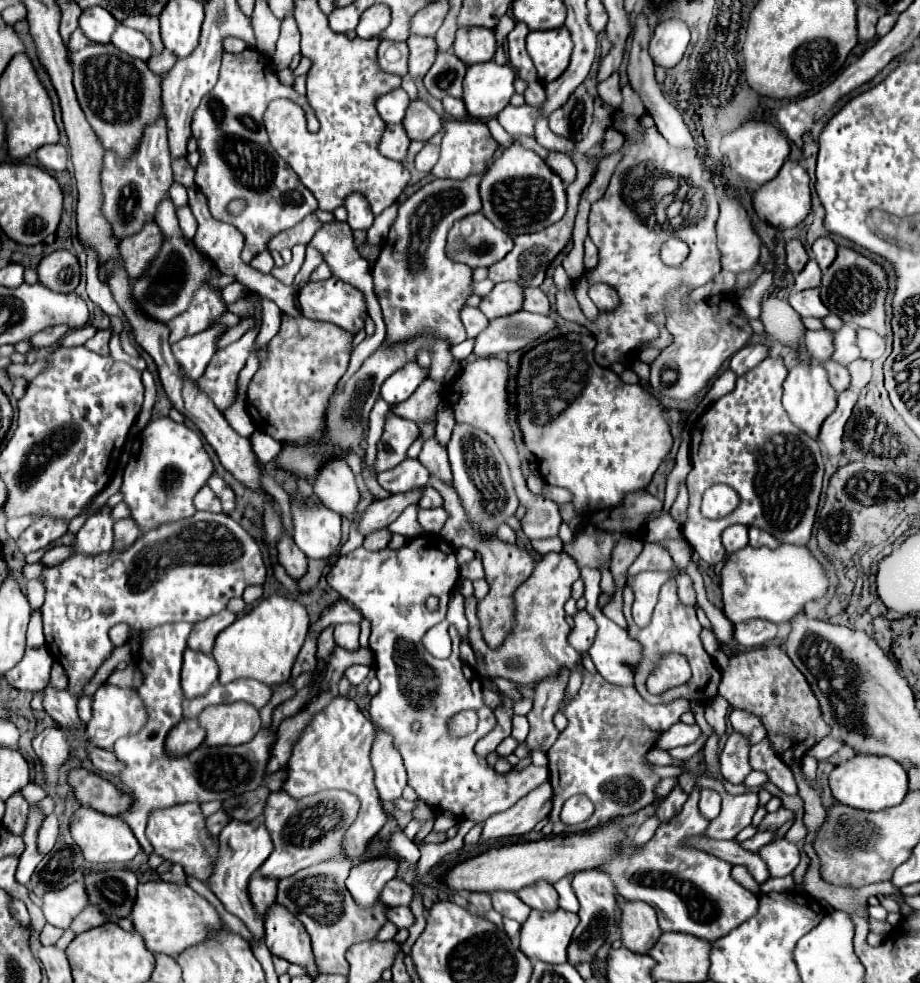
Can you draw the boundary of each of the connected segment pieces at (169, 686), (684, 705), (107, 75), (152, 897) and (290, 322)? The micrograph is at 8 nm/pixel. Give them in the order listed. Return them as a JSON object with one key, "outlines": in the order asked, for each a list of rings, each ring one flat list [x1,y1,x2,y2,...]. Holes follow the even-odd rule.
{"outlines":[[[169,623,145,631,145,641,139,653,139,669,143,671,145,681,139,687,139,695,147,707,149,721,135,737,123,737,113,747,113,753,127,763,127,769,121,773,121,781,133,795,133,805,125,815,121,815,121,819,131,827,133,835,137,837,145,853,153,853,151,843,145,837,145,825,155,809,165,809,191,801,197,803,215,799,225,801,229,797,239,797,247,791,255,791,265,783,271,747,277,739,277,733,271,731,271,727,263,727,255,735,255,739,245,745,237,747,201,745,199,749,195,749,185,757,169,757,165,753,163,743,167,733,183,719,181,717,183,691,179,685,179,675,189,633,191,633,189,623]],[[585,671,583,685,581,685,579,693,563,709,565,717,569,719,569,725,559,733,557,741,547,751,549,783,553,785,553,793,555,793,555,797,553,797,553,811,549,815,549,819,553,823,553,835,573,835,573,833,591,831,591,829,603,827,603,825,619,819,619,817,631,815,631,813,643,809,645,805,653,803,655,801,653,789,655,789,659,777,645,767,645,755,655,745,655,741,661,737,661,733,666,732,669,727,677,723,681,715,689,710,689,701,686,699,677,699,677,701,667,703,667,705,651,705,651,703,643,701,643,697,637,693,635,687,611,685,611,683,603,681,603,677,591,675,591,673],[579,793,587,795,593,801,595,813,585,823,563,825,561,819,559,819,561,807,563,807,563,803,571,795,579,795]],[[79,29,71,33,67,49,71,51,77,101,87,121,91,123,105,149,115,149,119,153,119,159,125,161,135,151,135,145,139,143,139,135,143,135,145,125,155,121,155,117,159,115,161,77,157,77,145,61,129,57,113,45,93,43,83,37]],[[149,881,139,885,137,899,131,909,131,921,151,953,165,953,171,957,177,957,187,947,205,941,209,929,221,929,223,925,215,907,205,897,195,893,191,887,165,881]],[[281,313,281,329,269,341,267,357,259,363,259,373,253,375,247,391,247,411,255,429,281,443,301,441,321,431,329,395,347,371,351,341,353,337,337,325]]]}

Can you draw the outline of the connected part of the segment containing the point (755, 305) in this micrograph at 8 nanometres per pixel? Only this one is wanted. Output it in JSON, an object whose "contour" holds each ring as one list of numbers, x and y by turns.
{"contour":[[767,271,747,291,741,293,739,305,749,315,749,319,757,319,761,315,761,301,765,297,767,289,771,287,771,283,773,283,773,271]]}

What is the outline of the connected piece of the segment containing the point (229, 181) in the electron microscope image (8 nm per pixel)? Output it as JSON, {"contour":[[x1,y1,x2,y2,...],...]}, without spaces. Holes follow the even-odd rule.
{"contour":[[245,49,235,55,223,53,219,81,211,93,203,97,191,123,191,131,197,137,201,155,195,183,209,199,211,215,219,221,235,225,243,233,243,263,251,263,255,255,265,251,271,235,291,229,301,221,301,217,307,215,307,187,299,181,297,173,275,153,275,149,271,149,269,137,263,129,263,111,269,101,277,97,287,97,299,103,307,113,309,131,319,131,319,121,307,103,307,97,299,95,293,87,279,83,277,69,267,55,259,53,257,49],[237,197,247,201,247,209,235,217,229,215,225,207]]}

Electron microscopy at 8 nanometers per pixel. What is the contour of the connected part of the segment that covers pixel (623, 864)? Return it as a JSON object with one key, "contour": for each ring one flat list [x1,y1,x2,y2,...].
{"contour":[[695,783,687,805,683,805,671,821,661,823,645,845,635,845,633,837,625,835,619,841,617,857,605,861,597,869,611,875,623,899,645,901,657,909,661,931,689,933,713,943,757,913,759,895,747,891,731,877,731,863,687,843,691,837,705,835,709,827,709,819,705,819,697,807,699,793,701,787]]}

